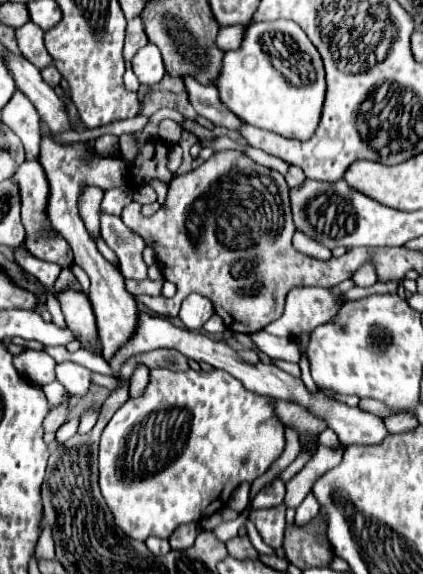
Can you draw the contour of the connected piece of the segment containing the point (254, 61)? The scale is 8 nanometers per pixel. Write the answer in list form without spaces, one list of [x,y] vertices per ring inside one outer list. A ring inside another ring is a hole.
[[[289,20],[251,22],[245,32],[243,44],[237,50],[225,54],[223,70],[217,80],[217,90],[219,90],[221,102],[227,108],[231,108],[243,122],[269,130],[269,132],[275,132],[275,134],[281,134],[285,138],[309,140],[315,134],[317,124],[321,120],[321,110],[323,110],[325,90],[327,90],[325,68],[323,68],[323,60],[321,60],[317,48],[311,44],[311,40],[305,36],[301,26],[297,26],[295,22],[289,22]],[[267,32],[289,32],[289,36],[293,36],[293,40],[297,42],[299,50],[307,50],[307,54],[311,56],[311,70],[315,72],[309,86],[293,86],[271,64],[269,54],[263,50],[263,38]]]

